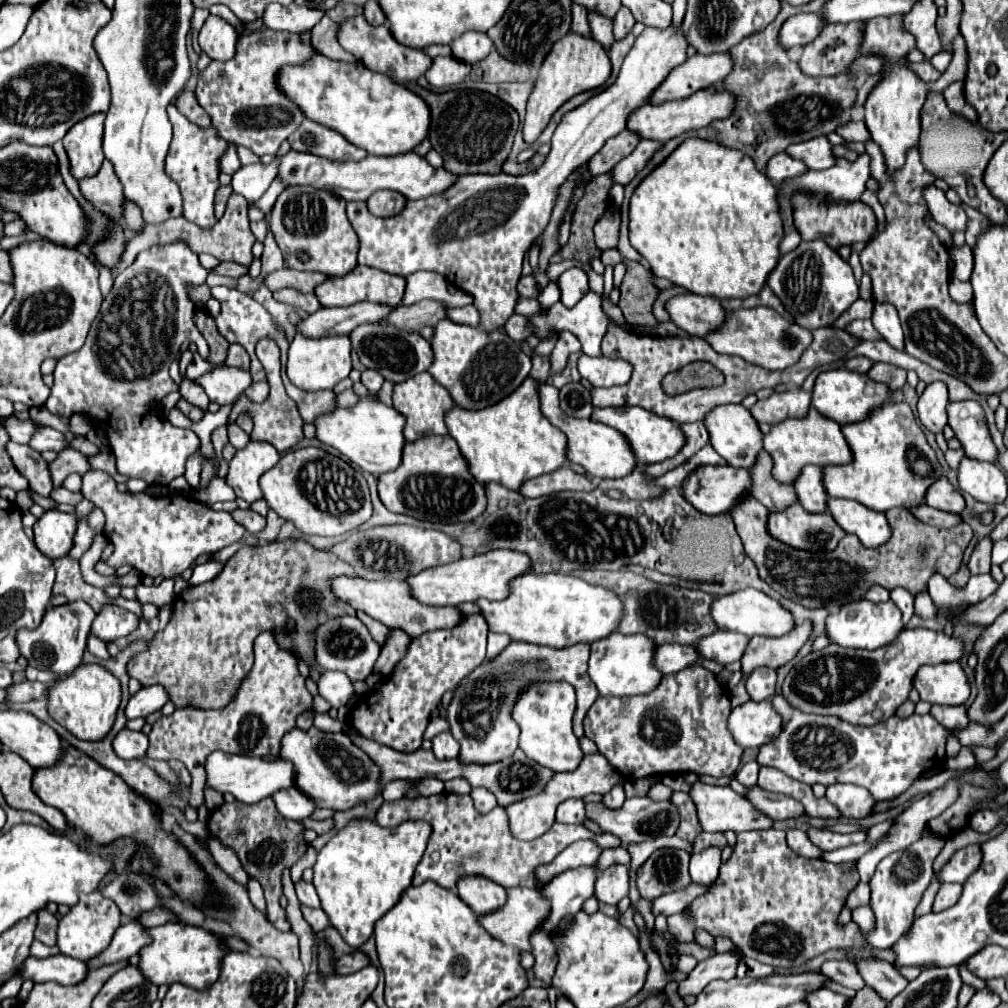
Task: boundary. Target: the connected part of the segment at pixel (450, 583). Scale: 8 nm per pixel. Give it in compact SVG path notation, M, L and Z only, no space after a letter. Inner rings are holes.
M490 550L486 554L476 554L472 558L462 558L452 564L430 568L428 572L420 572L408 578L412 594L432 606L458 606L464 602L476 602L480 598L486 600L504 600L510 596L510 582L522 574L532 572L532 560L524 552L514 550Z

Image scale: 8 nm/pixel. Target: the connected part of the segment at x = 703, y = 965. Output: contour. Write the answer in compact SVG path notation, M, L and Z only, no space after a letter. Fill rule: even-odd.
M734 952L726 954L716 954L714 958L698 962L698 966L678 984L678 994L680 998L692 994L698 996L704 986L708 986L712 980L730 980L736 976L736 966L738 966L738 956Z

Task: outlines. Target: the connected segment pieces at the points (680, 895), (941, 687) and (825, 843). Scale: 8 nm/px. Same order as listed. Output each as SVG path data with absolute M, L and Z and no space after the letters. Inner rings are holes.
M688 884L686 888L680 888L676 892L668 892L664 896L660 896L656 902L652 902L652 910L654 914L664 914L664 916L670 916L670 914L678 914L682 910L686 910L686 906L690 906L696 898L700 898L702 894L708 892L712 884Z
M958 662L922 666L914 678L920 700L942 706L960 706L970 698L970 682Z
M810 828L808 836L814 846L818 846L820 850L826 852L826 850L836 850L836 848L860 844L866 838L866 832L860 830L860 832L850 832L850 834L836 834L836 832L828 832L828 830Z

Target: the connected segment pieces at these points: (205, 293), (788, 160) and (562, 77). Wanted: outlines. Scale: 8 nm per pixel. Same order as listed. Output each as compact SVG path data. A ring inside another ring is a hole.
M202 284L202 286L190 286L188 294L190 294L192 302L202 302L202 304L206 304L212 298L210 286L206 286L206 284Z
M780 152L780 154L772 156L772 160L768 162L766 176L778 186L778 184L782 184L782 182L786 182L786 180L790 180L790 178L802 176L806 170L808 170L808 168L806 168L800 160L788 156L786 152Z
M574 32L564 36L564 40L560 40L560 44L552 46L550 56L544 60L544 64L538 70L534 90L532 90L532 94L528 98L528 106L526 106L526 120L524 120L524 128L522 128L524 142L534 144L538 140L538 136L542 134L542 130L548 126L554 112L564 102L568 102L576 94L600 88L602 84L606 84L608 78L610 78L610 58L608 58L608 52L604 48L600 48L600 44L596 44L594 40L584 40L582 36L576 36Z

